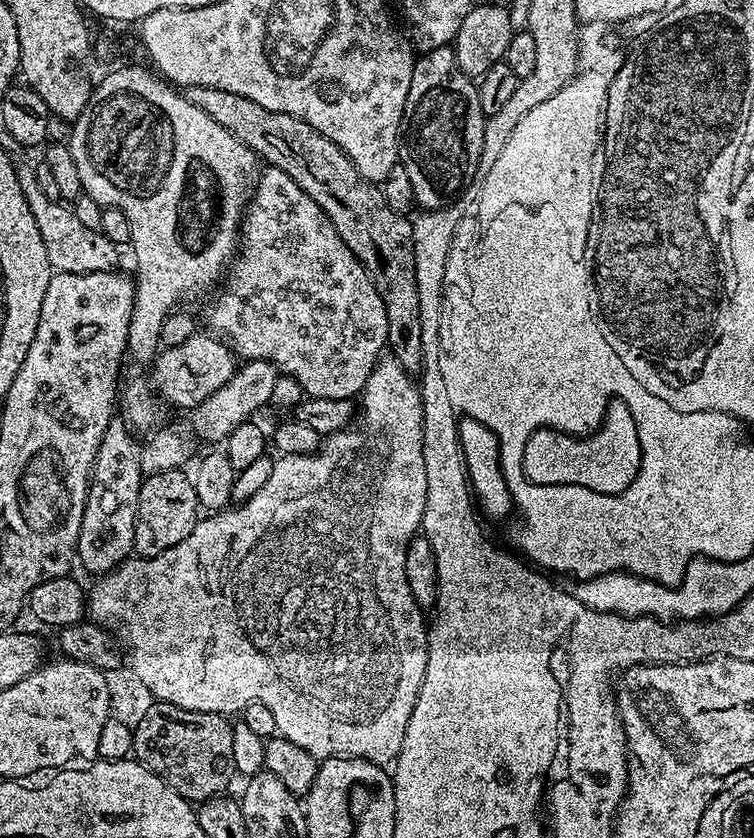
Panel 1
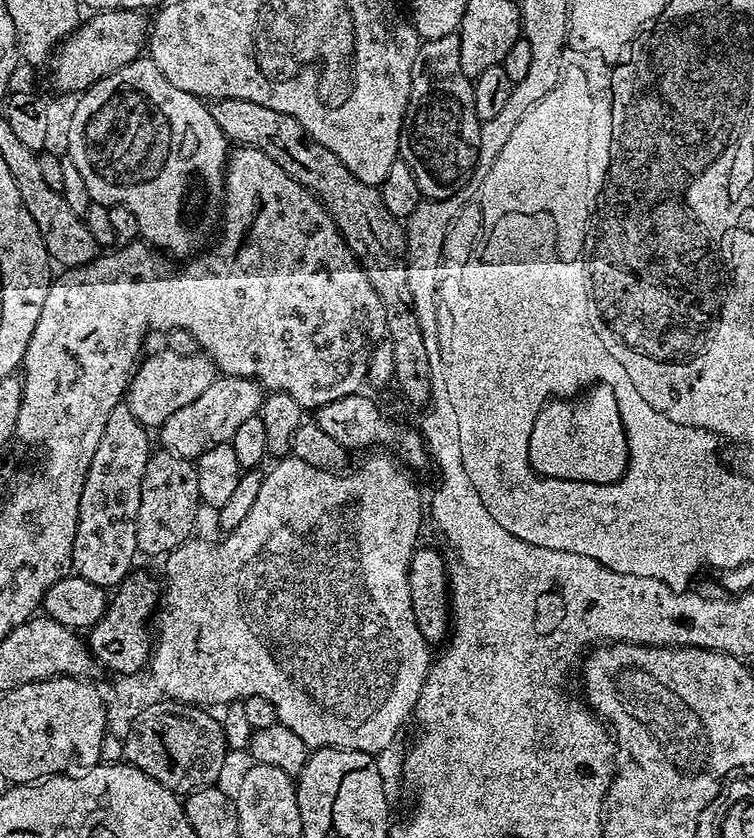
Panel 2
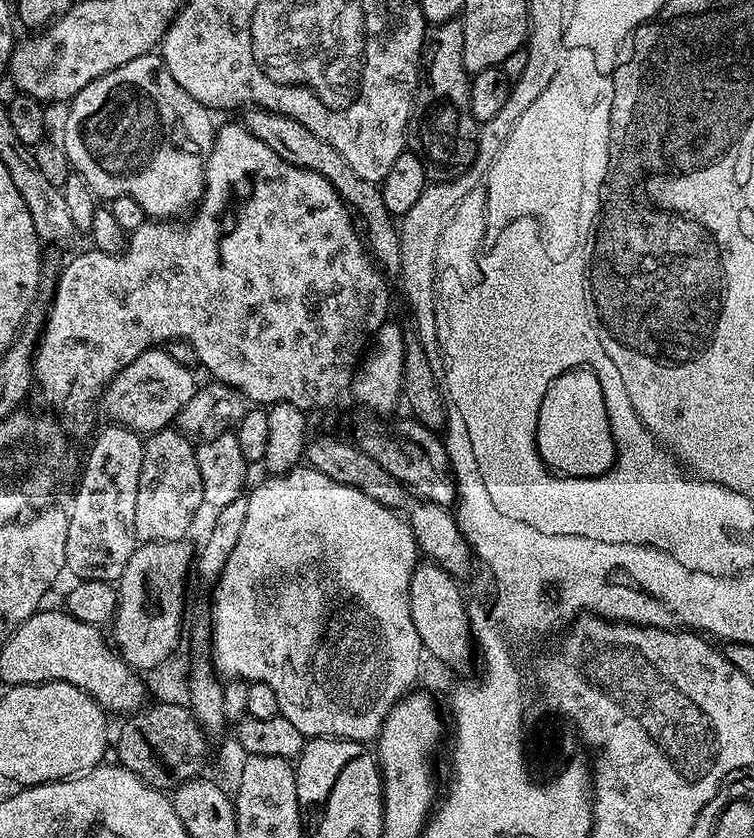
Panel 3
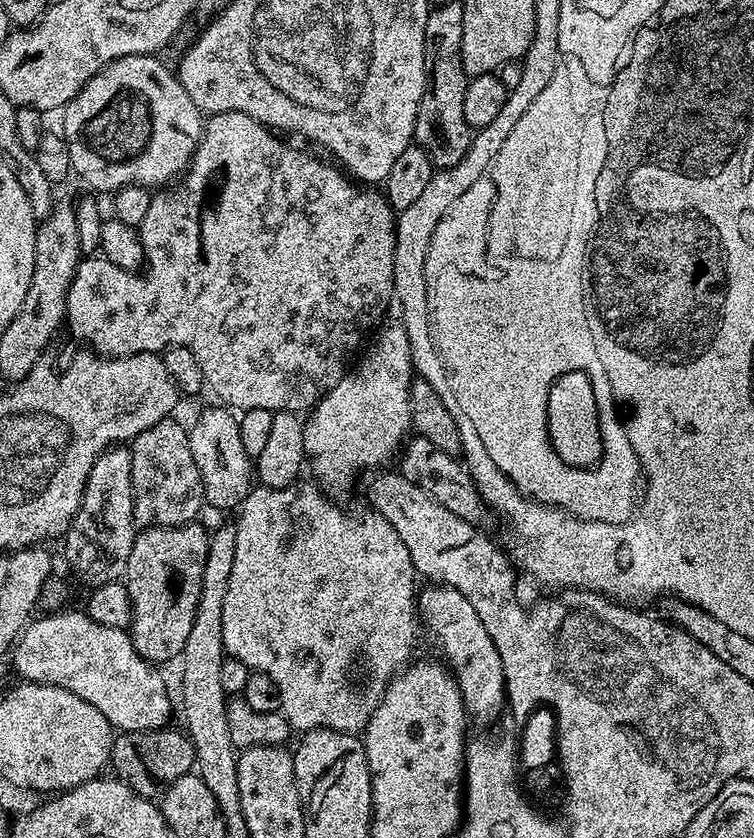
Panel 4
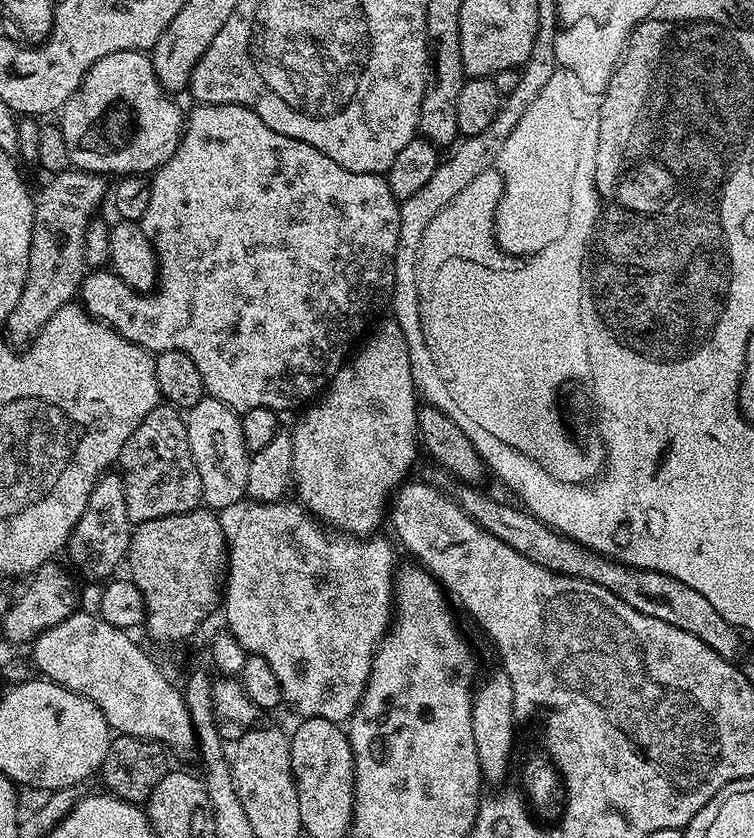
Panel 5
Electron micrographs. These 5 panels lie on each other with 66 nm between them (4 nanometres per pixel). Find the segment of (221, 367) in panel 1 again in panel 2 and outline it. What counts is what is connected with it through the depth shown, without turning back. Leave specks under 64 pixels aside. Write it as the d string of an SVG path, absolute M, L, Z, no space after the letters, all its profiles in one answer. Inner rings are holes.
M159 350L153 356L145 355L137 363L128 382L126 401L137 422L148 430L159 429L160 425L174 414L174 410L182 410L182 406L190 406L210 382L214 382L218 369L207 356L183 356L167 350Z

